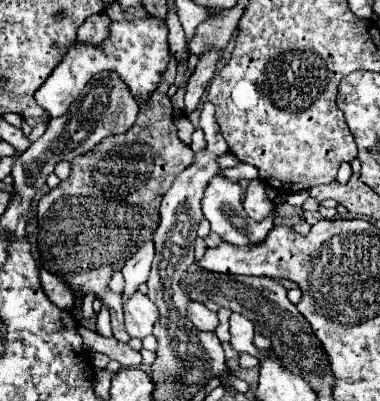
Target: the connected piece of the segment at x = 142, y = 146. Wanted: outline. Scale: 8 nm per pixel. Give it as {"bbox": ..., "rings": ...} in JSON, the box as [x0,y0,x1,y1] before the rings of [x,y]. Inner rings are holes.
{"bbox":[38,54,194,343],"rings":[[[170,54],[170,64],[166,66],[166,72],[162,74],[158,88],[148,96],[150,100],[140,104],[140,112],[134,126],[124,134],[108,136],[90,152],[76,156],[72,160],[72,174],[66,180],[62,180],[56,188],[52,188],[48,194],[44,194],[38,202],[38,250],[42,268],[60,276],[74,290],[76,296],[94,292],[100,300],[104,300],[104,304],[110,310],[113,336],[122,343],[128,343],[131,337],[124,330],[122,298],[108,288],[110,276],[114,270],[120,270],[122,264],[130,256],[134,256],[134,252],[138,252],[138,244],[142,244],[142,240],[148,240],[152,232],[158,228],[158,208],[162,196],[168,192],[176,176],[194,162],[194,150],[190,148],[190,144],[184,144],[176,134],[172,102],[166,94],[168,88],[174,84],[176,68],[176,58]]]}

